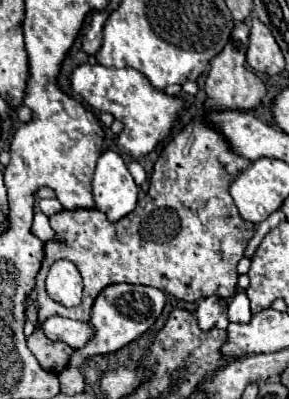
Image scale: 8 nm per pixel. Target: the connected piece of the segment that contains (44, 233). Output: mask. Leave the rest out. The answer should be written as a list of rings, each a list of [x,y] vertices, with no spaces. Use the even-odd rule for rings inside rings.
[[[35,211],[35,219],[33,219],[33,233],[41,239],[41,241],[53,241],[57,237],[57,233],[53,231],[53,227],[49,225],[49,217],[43,211]]]

